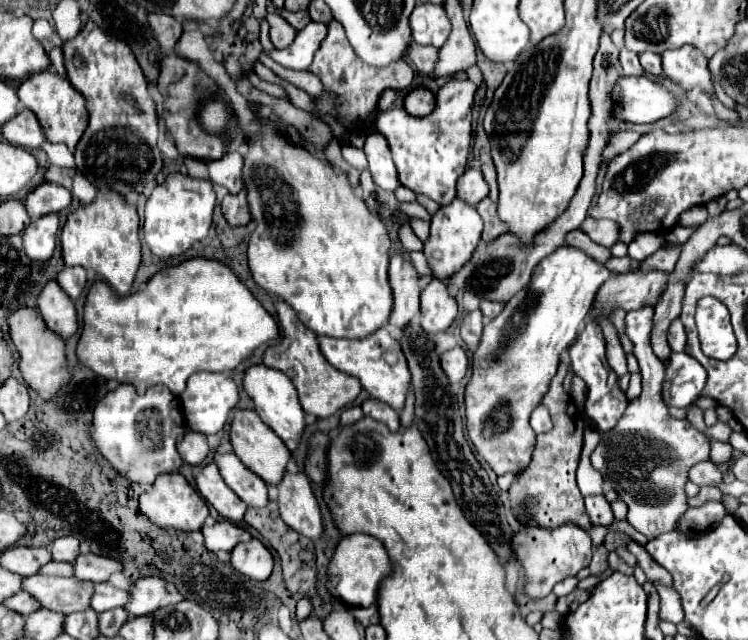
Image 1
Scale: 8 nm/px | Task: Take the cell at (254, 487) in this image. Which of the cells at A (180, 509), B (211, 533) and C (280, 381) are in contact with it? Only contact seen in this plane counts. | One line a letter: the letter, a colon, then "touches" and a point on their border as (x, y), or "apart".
A: apart
B: apart
C: apart

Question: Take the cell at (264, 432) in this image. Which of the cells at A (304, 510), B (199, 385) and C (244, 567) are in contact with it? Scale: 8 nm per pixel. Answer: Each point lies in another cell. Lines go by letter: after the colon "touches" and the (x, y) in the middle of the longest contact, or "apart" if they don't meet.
A: touches (281, 478)
B: touches (230, 415)
C: apart

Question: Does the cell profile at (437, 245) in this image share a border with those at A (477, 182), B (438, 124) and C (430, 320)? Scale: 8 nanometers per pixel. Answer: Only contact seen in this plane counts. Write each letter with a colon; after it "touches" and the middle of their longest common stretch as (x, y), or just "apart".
A: touches (465, 202)
B: touches (449, 202)
C: touches (438, 280)

